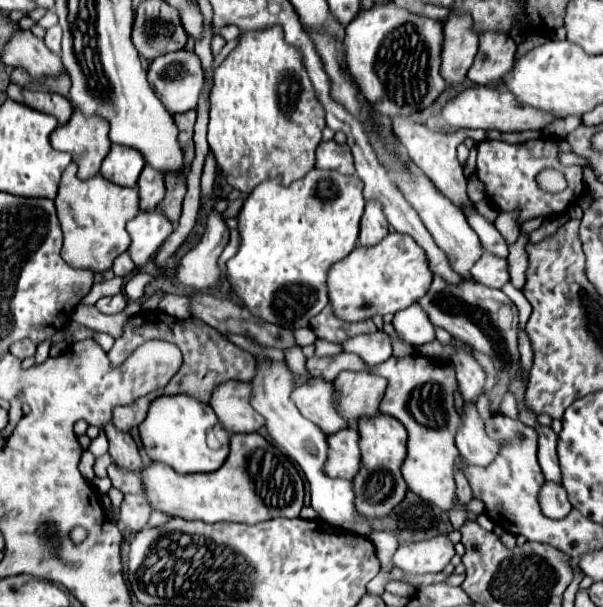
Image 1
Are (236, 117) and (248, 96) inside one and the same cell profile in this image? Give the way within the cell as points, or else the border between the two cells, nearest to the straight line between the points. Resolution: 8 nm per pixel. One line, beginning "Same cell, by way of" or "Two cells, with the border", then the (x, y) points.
Same cell, by way of (244, 107)

